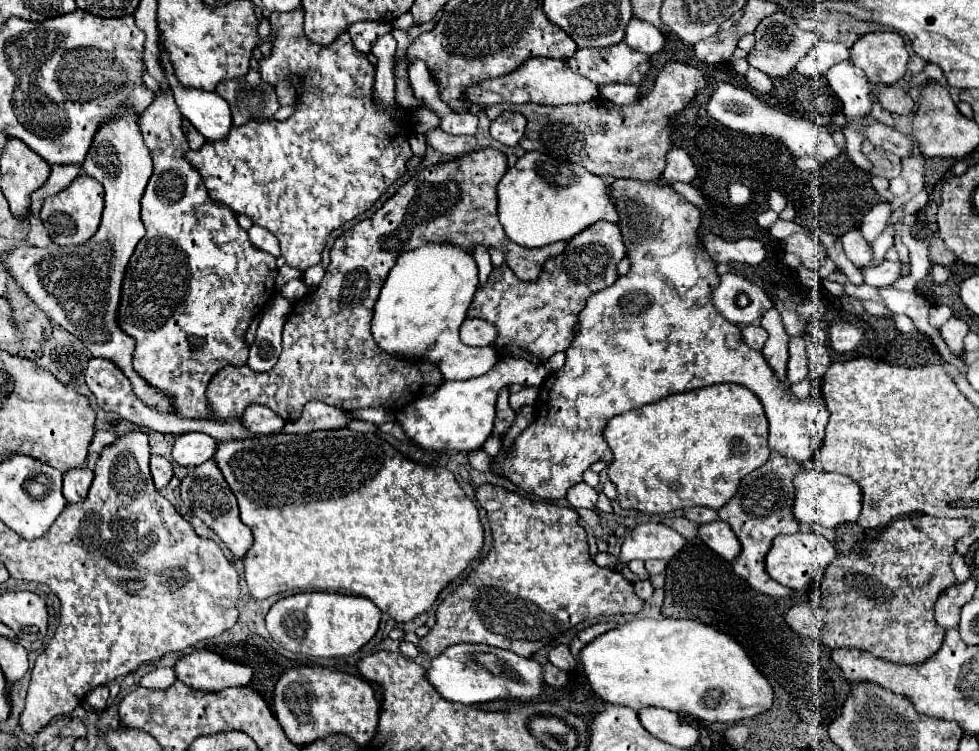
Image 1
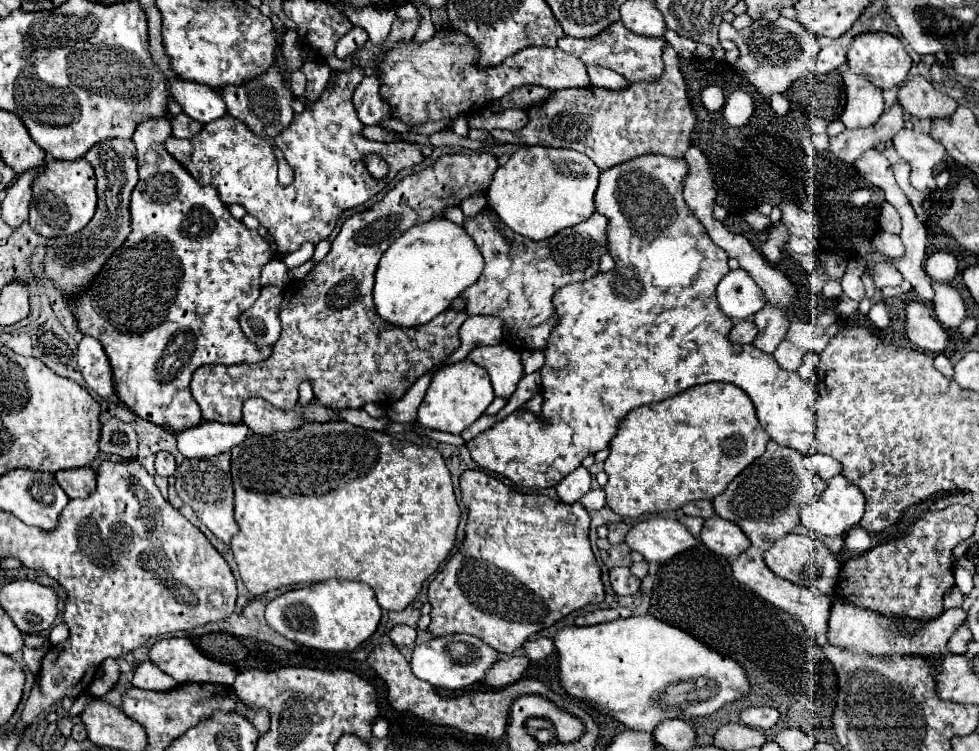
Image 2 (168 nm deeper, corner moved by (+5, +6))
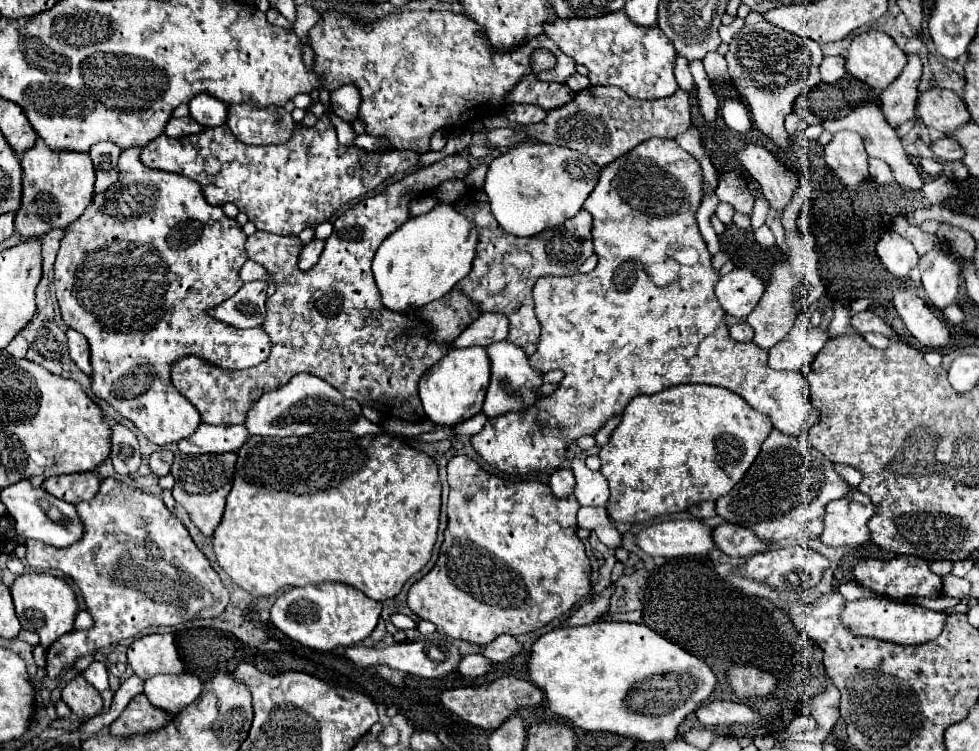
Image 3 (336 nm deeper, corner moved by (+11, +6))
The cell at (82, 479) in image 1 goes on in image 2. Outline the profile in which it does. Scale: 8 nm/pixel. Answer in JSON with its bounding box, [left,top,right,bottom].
[56,467,96,499]

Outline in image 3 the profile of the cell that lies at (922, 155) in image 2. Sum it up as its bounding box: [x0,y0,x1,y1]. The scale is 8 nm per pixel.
[930,137,962,161]

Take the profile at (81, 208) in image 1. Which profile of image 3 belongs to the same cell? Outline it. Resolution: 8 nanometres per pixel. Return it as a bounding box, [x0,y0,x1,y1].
[16,139,94,239]

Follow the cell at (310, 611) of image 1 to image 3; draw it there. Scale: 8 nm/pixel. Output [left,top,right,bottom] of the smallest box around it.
[270,583,382,651]

